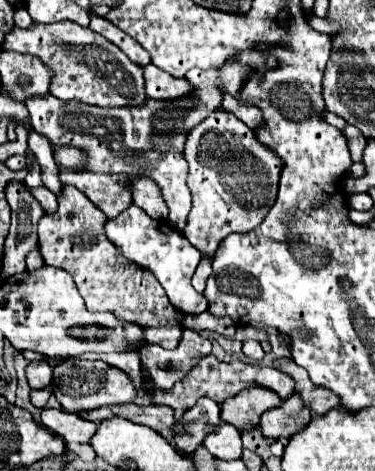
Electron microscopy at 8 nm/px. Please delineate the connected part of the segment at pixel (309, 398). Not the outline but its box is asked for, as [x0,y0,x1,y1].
[273,357,341,415]

